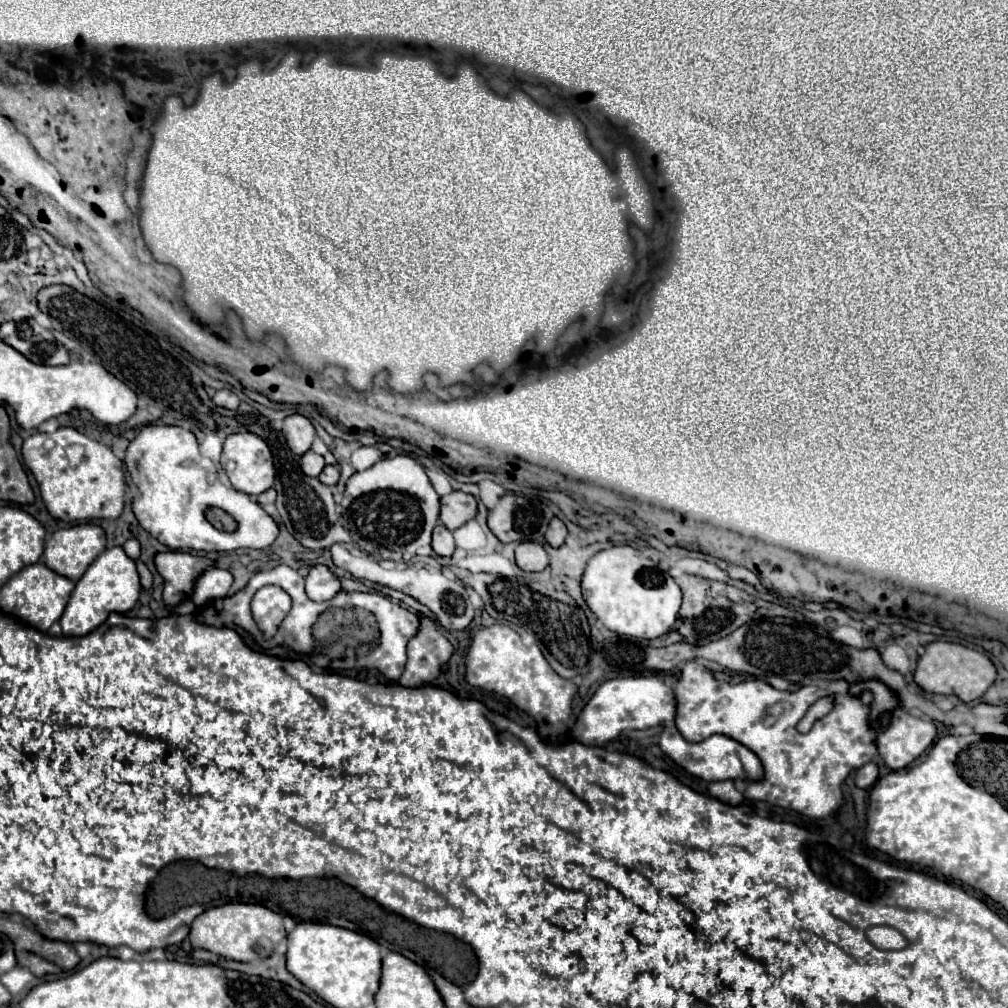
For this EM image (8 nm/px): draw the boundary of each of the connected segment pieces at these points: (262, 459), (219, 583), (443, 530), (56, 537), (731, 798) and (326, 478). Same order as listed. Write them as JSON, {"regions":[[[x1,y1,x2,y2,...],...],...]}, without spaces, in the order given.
{"regions":[[[252,432,230,434,224,442,220,464,234,462,234,470,228,472,228,480,234,490,258,496,274,484,274,462,268,444]],[[210,568,210,570,206,570,196,580,196,588,194,588,194,594,192,594,192,602,200,608,208,600,224,598,228,594,228,588,230,586,232,586,232,574,228,570]],[[438,522,436,528,434,528,432,548,434,548,434,552,436,552,438,556,452,556,452,552,454,552,452,532,450,532,442,522]],[[78,524,56,530,46,542,42,560,50,570,76,582,104,548,106,534,98,524]],[[724,780,724,782,710,782,708,784,708,792,710,796,724,800,726,804,740,804,744,800,744,796,736,790,732,780]],[[326,466,318,478,320,478,322,484,334,486,334,484,338,482,338,476,340,476,340,474,338,474,338,468,336,468,336,466]]]}

